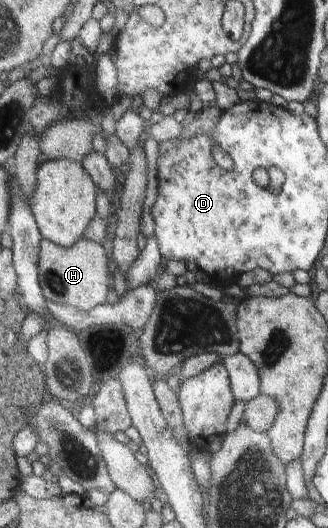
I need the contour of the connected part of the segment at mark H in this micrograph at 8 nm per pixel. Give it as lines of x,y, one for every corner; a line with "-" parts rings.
48,239
41,242
40,284
47,300
89,311
113,300
106,250
96,241
80,239
72,248
64,248

